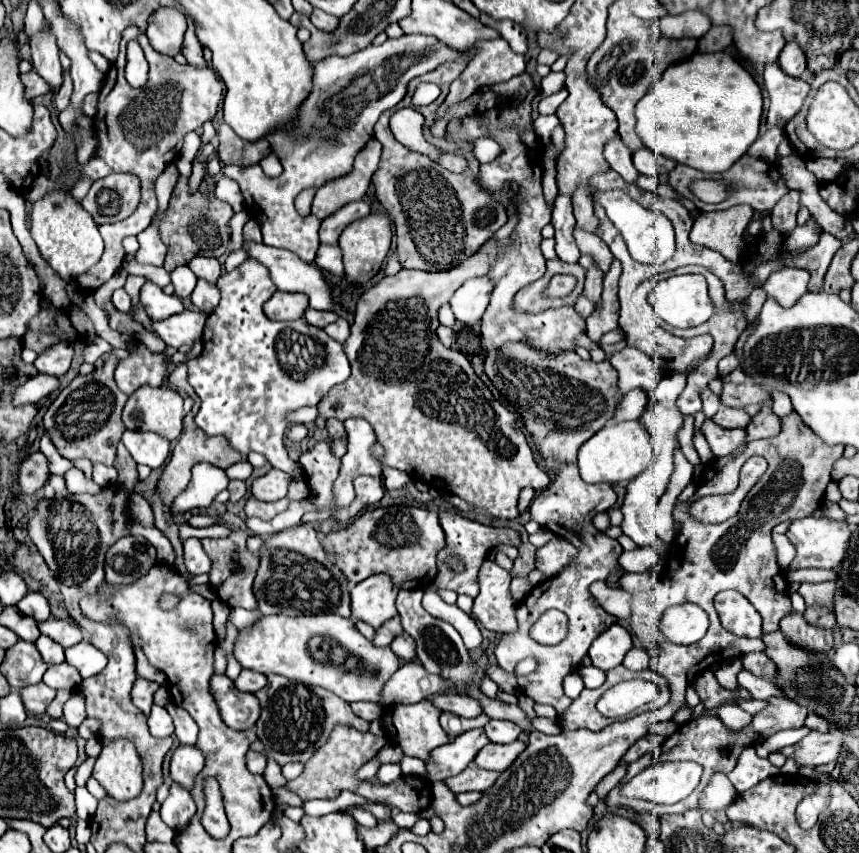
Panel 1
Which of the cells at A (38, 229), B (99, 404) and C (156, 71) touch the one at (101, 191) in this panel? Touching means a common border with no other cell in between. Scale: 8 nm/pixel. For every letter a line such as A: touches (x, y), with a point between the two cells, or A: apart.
A: touches (89, 213)
B: apart
C: touches (139, 198)

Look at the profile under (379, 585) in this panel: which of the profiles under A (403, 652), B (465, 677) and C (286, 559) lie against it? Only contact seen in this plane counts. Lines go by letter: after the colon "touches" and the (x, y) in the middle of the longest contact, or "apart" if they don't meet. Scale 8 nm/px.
A: apart
B: touches (395, 602)
C: touches (350, 602)

